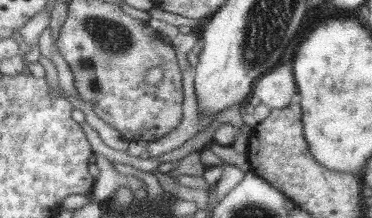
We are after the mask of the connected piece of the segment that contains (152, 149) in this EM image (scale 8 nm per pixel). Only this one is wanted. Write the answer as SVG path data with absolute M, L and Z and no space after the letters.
M188 67L181 72L181 75L184 94L183 117L179 125L171 133L159 140L148 142L148 152L151 156L158 157L179 148L201 130L200 116L198 115L199 108L197 107L197 98L195 97L195 69Z

